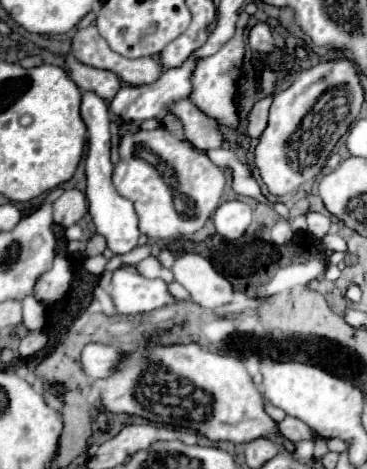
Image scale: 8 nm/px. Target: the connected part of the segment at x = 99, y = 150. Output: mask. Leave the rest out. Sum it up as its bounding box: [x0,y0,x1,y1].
[81,91,139,253]

